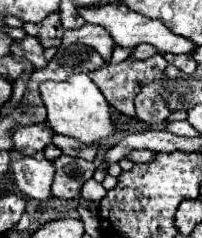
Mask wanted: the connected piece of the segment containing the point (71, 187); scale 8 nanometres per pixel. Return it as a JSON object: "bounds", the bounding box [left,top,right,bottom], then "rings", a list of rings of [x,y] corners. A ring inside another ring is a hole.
{"bounds":[52,155,94,199],"rings":[[[62,155],[54,161],[56,167],[56,179],[52,187],[52,195],[58,199],[76,199],[80,195],[82,183],[94,175],[94,163]]]}

